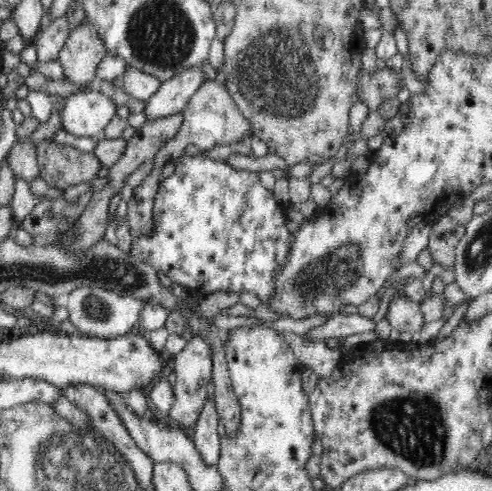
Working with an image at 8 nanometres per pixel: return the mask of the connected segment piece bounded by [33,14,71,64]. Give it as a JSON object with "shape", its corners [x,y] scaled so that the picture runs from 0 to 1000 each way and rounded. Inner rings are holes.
{"shape":[[[134,29],[114,37],[89,55],[69,77],[75,98],[75,128],[89,130],[120,118],[120,106],[132,92],[142,65]]]}

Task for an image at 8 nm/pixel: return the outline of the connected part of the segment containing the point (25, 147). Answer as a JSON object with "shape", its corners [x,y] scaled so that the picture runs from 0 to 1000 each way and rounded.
{"shape":[[[61,279],[33,287],[18,310],[14,324],[28,358],[47,363],[57,373],[77,363],[81,344],[75,332],[75,310]]]}

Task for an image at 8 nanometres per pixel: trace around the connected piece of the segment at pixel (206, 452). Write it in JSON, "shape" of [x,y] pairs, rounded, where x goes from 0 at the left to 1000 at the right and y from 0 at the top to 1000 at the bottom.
{"shape":[[[421,811],[417,827],[407,839],[402,855],[392,870],[394,886],[388,888],[400,925],[411,931],[411,939],[423,951],[441,947],[447,921],[447,884],[443,884],[443,859],[447,851],[439,835],[437,815],[429,817]]]}

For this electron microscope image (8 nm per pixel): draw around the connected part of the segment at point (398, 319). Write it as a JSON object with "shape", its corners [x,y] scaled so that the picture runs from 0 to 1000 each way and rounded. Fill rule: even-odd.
{"shape":[[[825,601],[797,607],[785,646],[797,670],[815,678],[852,676],[864,660],[854,619],[839,615]]]}

